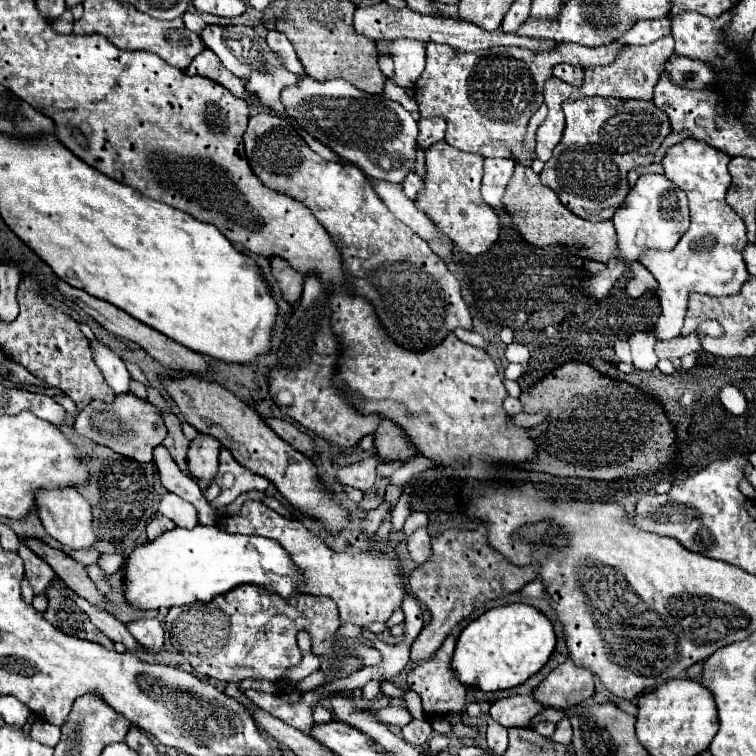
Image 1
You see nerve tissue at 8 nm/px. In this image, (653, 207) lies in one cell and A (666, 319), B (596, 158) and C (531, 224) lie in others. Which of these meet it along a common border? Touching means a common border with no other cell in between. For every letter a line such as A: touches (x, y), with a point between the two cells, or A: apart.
A: touches (689, 218)
B: touches (622, 204)
C: touches (616, 240)

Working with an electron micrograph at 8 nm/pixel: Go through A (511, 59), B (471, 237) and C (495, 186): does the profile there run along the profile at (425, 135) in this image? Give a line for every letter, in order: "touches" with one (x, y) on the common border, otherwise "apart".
A: touches (442, 119)
B: touches (434, 144)
C: apart

